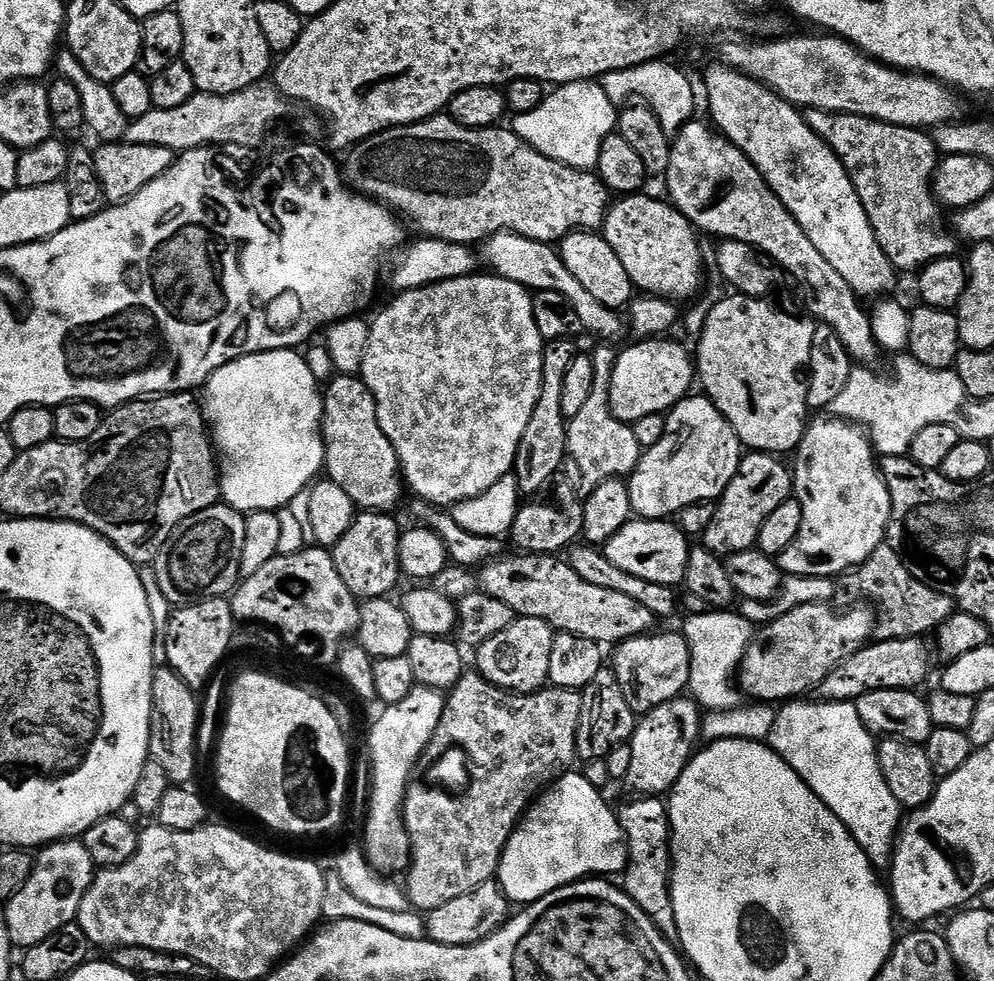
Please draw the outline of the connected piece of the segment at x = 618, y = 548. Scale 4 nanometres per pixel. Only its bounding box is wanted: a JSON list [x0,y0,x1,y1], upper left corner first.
[602,518,690,586]

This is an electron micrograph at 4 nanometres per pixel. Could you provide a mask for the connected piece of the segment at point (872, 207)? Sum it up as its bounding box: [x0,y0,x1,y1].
[804,108,958,273]

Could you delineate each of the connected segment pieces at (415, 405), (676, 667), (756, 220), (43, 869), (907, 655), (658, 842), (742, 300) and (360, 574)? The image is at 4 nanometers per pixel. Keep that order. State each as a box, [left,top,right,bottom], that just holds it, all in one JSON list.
[[360,274,546,506],[610,631,690,714],[666,118,882,366],[2,838,98,950],[818,636,933,704],[618,795,679,941],[694,295,816,453],[330,511,402,601]]

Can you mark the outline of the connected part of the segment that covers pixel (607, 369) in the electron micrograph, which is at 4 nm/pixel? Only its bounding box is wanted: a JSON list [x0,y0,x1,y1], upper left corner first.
[562,346,642,498]

